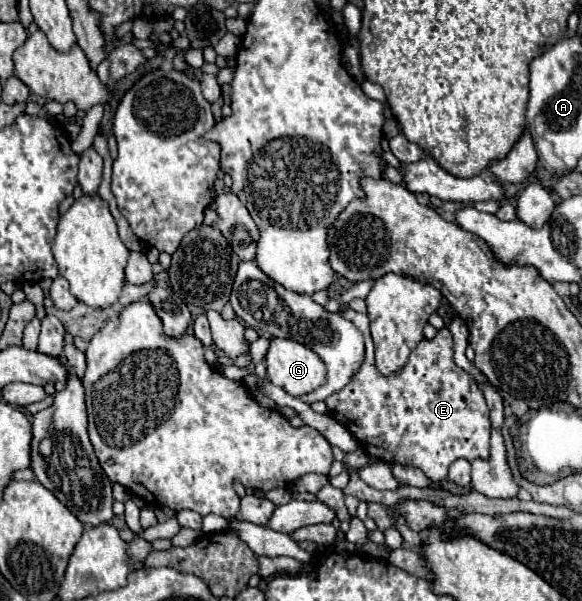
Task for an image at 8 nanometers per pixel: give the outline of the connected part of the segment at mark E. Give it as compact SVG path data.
M345 308L341 314L349 322L355 322L363 334L365 360L363 366L359 366L359 374L355 374L339 394L327 396L325 404L329 414L341 422L371 456L393 464L417 466L435 482L445 480L449 464L459 458L469 462L487 458L491 440L489 408L477 382L455 366L449 328L439 330L433 340L421 340L403 370L381 376L373 364L373 340L367 314L351 308Z

